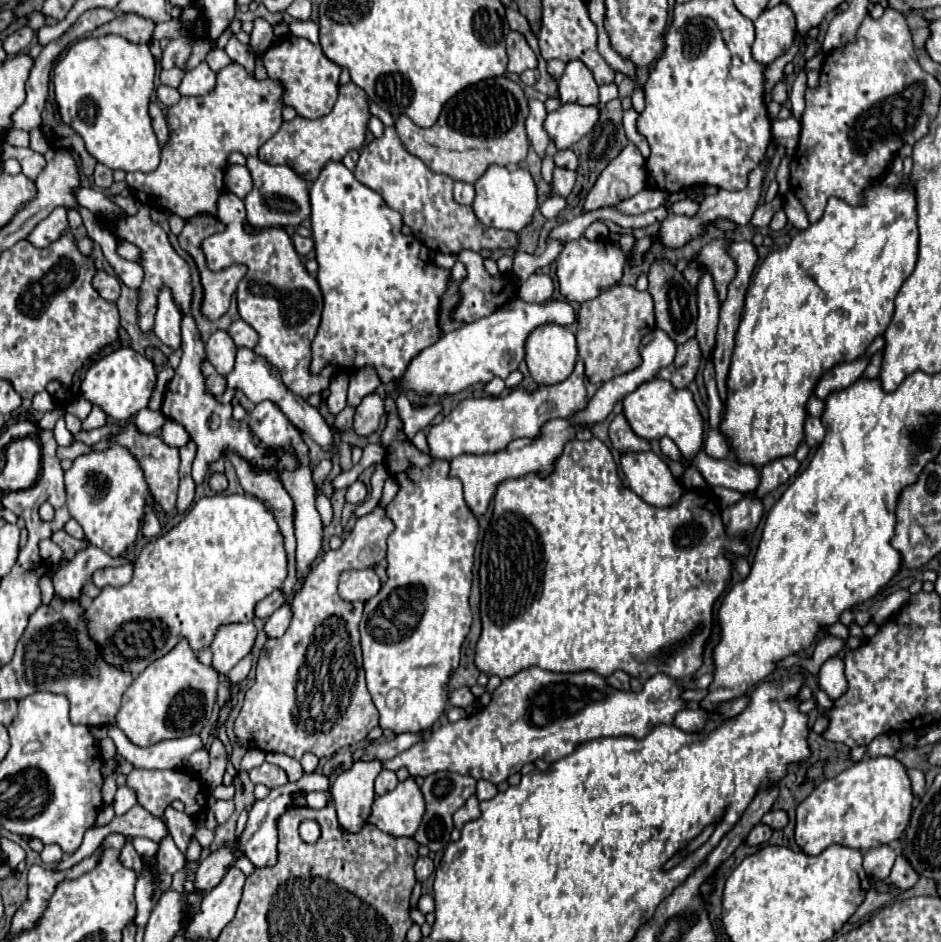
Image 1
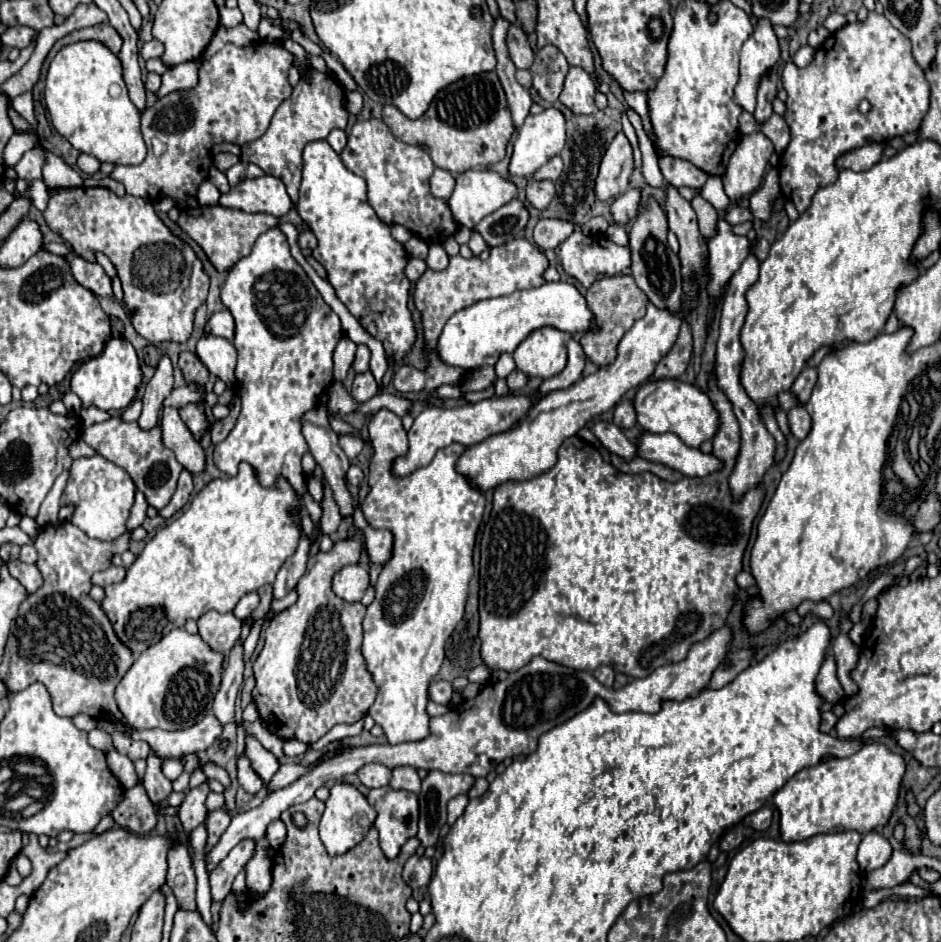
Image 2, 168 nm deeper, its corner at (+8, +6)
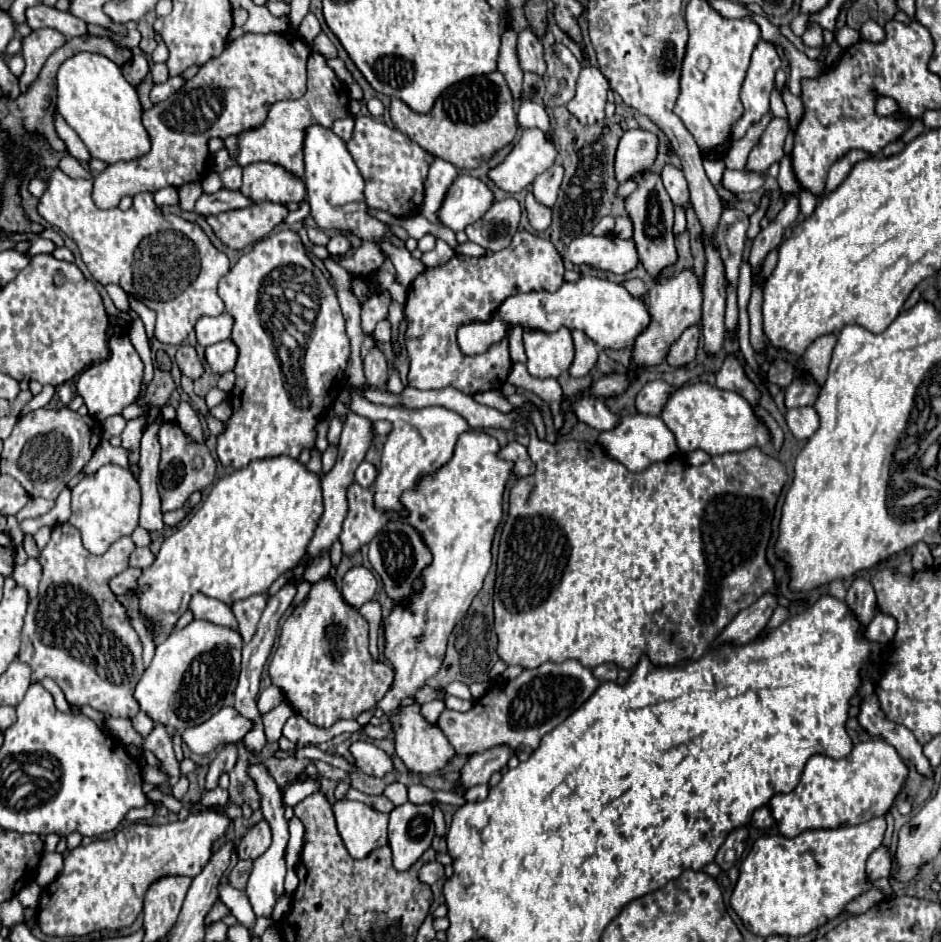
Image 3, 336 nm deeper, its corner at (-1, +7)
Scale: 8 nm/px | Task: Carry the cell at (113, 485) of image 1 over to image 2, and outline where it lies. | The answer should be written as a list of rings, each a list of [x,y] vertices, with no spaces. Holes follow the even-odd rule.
[[[96,454],[88,458],[76,458],[72,462],[70,478],[62,494],[62,504],[72,504],[76,508],[70,520],[74,526],[84,530],[90,538],[112,542],[126,532],[126,522],[134,504],[134,494],[136,484],[128,476],[128,472],[118,468],[104,456]]]

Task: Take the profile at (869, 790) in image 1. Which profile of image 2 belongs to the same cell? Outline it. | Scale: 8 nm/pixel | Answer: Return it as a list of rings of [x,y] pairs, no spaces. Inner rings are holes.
[[[882,742],[864,744],[862,750],[848,758],[832,758],[800,770],[774,794],[774,804],[780,810],[782,840],[806,840],[808,836],[844,830],[868,834],[886,828],[900,796],[902,776],[904,758]]]

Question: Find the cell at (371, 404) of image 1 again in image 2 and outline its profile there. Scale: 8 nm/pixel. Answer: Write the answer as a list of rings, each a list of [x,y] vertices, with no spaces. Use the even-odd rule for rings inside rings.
[[[366,372],[366,374],[360,374],[360,376],[354,378],[354,386],[350,390],[350,396],[358,404],[362,404],[362,402],[370,400],[372,396],[376,396],[376,390],[378,390],[378,384],[376,384],[372,372]]]

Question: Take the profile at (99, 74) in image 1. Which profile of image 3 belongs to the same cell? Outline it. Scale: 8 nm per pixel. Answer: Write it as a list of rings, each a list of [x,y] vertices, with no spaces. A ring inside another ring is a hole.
[[[77,53],[67,59],[57,73],[57,109],[77,131],[91,157],[105,163],[131,161],[151,149],[149,135],[141,123],[141,103],[137,91],[127,83],[121,69],[103,55]]]

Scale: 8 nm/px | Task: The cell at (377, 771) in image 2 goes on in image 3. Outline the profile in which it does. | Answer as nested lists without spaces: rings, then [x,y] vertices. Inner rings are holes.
[[[357,739],[357,741],[351,743],[349,753],[355,759],[355,767],[361,769],[361,771],[365,771],[367,775],[383,777],[387,771],[393,771],[391,759],[385,755],[385,751],[381,751],[373,743]]]

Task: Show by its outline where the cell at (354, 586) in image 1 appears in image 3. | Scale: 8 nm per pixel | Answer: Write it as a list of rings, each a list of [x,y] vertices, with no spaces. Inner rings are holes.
[[[353,567],[347,571],[347,575],[343,577],[343,599],[351,605],[351,607],[361,607],[367,601],[373,599],[377,589],[377,579],[375,575],[365,569],[365,567]]]

